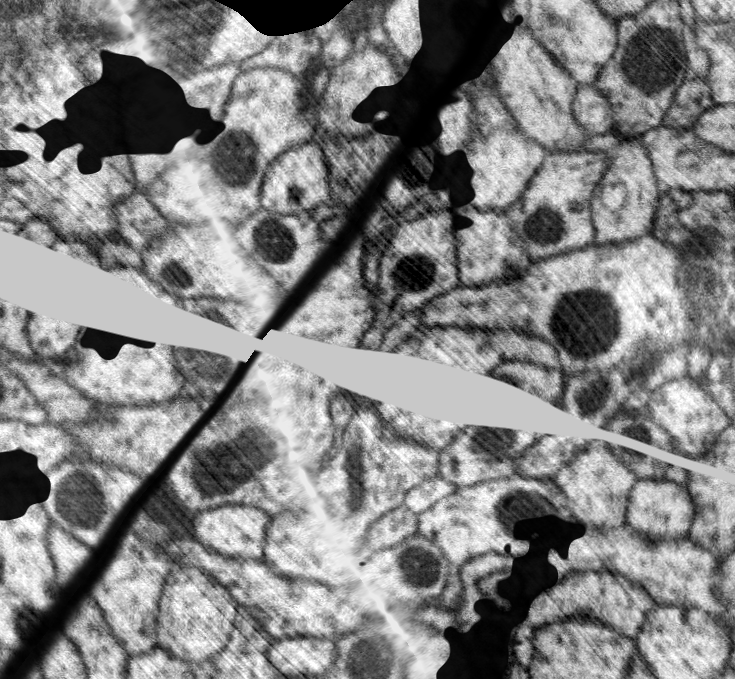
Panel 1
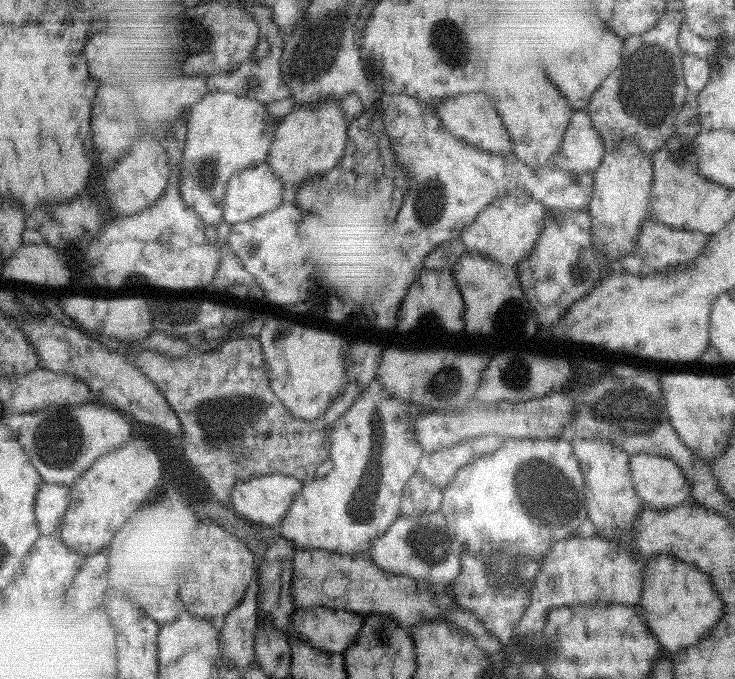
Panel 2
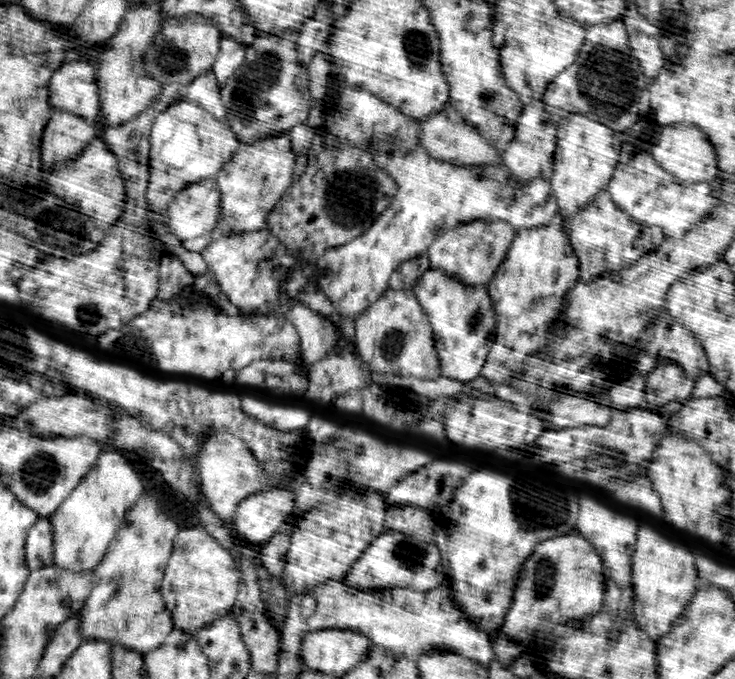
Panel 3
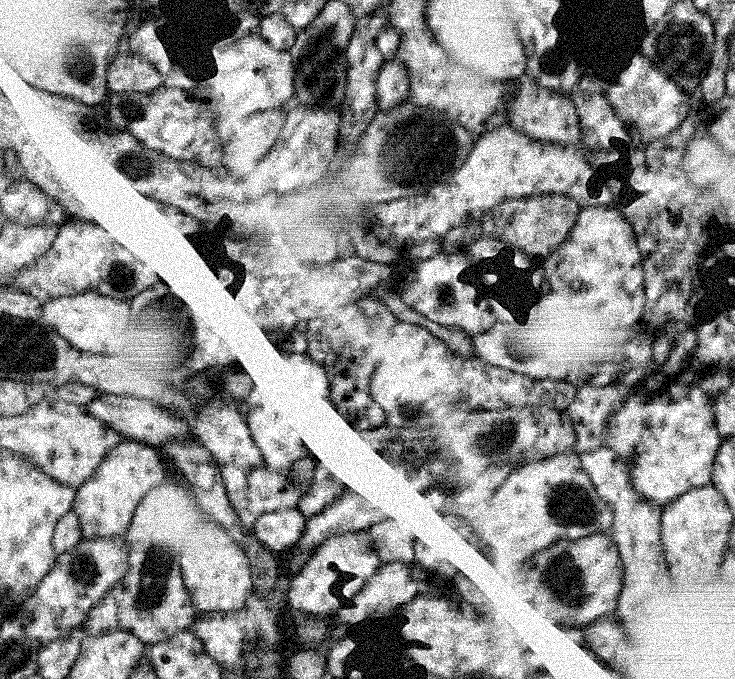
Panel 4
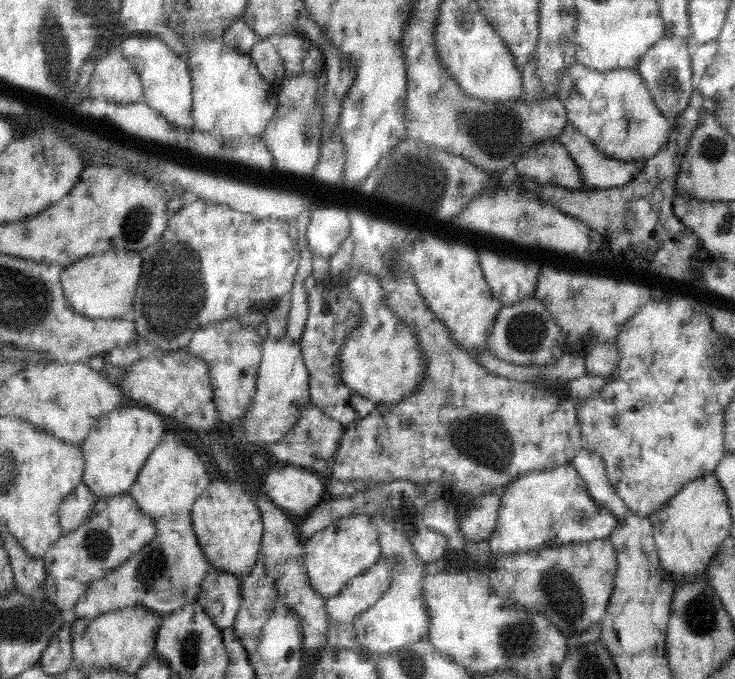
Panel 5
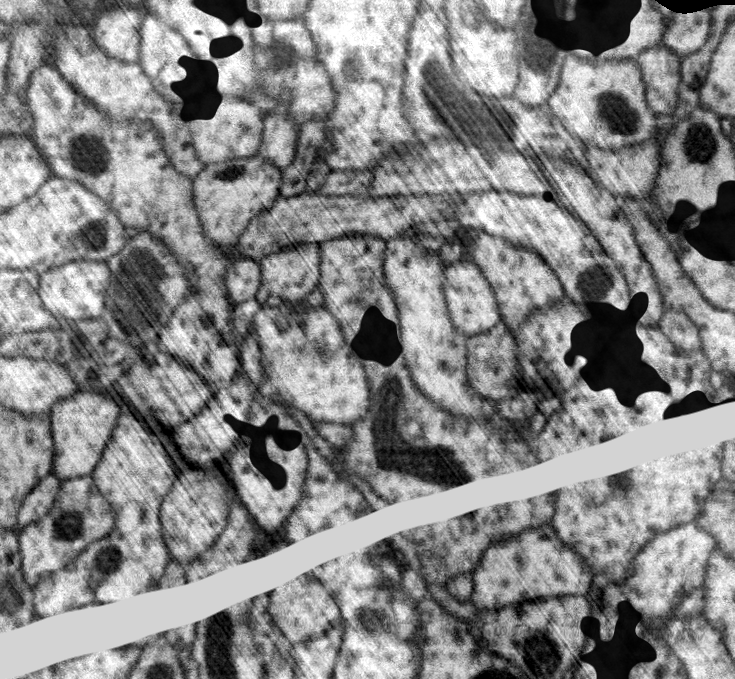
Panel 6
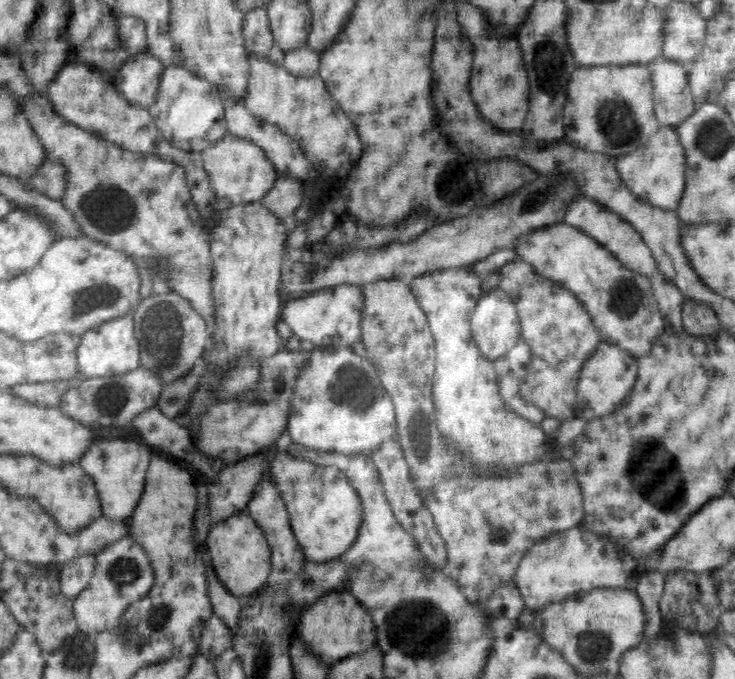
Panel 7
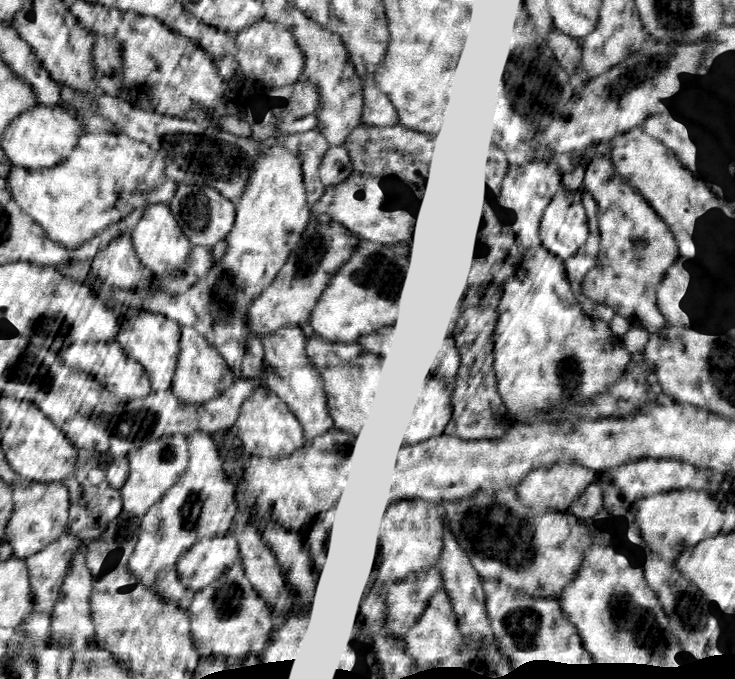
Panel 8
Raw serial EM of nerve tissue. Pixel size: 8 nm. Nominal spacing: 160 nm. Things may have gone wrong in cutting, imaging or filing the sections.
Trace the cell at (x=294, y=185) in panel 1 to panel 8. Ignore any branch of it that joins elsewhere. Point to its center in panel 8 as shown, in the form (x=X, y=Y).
(x=265, y=51)

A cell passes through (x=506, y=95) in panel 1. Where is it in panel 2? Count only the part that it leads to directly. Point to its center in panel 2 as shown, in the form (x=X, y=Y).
(x=535, y=114)

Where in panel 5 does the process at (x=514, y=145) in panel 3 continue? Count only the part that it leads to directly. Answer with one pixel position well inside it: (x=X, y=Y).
(x=597, y=173)

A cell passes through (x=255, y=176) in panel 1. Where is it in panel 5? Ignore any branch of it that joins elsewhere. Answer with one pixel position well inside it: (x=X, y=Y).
(x=228, y=95)

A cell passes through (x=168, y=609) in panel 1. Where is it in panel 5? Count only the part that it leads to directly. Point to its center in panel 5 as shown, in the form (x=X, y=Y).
(x=230, y=528)

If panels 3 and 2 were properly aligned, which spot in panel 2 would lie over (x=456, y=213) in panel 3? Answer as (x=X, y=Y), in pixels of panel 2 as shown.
(x=495, y=202)

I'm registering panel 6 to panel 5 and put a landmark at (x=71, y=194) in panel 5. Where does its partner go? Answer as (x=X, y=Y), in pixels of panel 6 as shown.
(x=44, y=204)

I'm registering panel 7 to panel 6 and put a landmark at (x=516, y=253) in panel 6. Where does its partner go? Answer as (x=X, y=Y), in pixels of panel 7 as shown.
(x=540, y=281)

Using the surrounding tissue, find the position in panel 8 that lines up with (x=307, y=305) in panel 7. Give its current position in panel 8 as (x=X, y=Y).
(x=335, y=194)

